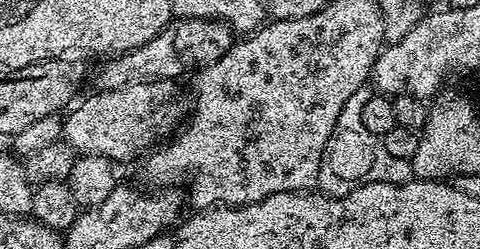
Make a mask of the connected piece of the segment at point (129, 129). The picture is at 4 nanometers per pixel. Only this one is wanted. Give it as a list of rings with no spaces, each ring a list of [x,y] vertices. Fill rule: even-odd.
[[[153,79],[150,83],[130,83],[127,87],[112,91],[98,90],[94,93],[95,95],[89,96],[88,99],[80,98],[66,112],[63,119],[62,138],[79,155],[103,155],[106,159],[116,161],[135,159],[138,155],[140,157],[146,156],[156,145],[162,144],[168,137],[174,136],[177,128],[184,122],[183,91],[178,87],[179,85],[173,79]]]

